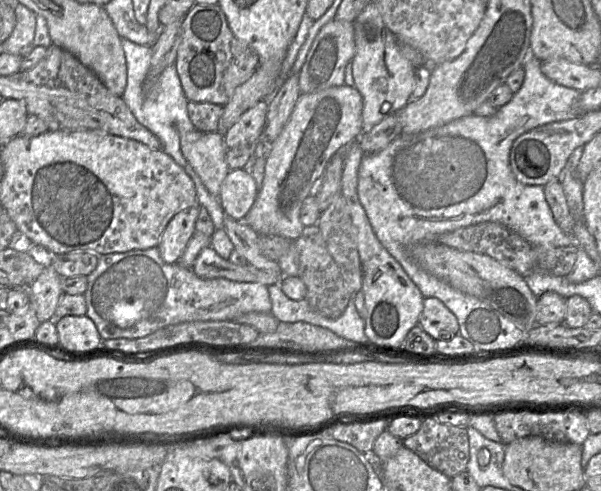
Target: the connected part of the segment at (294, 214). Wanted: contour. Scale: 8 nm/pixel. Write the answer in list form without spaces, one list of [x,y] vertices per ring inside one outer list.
[[[343,84],[314,93],[301,94],[283,130],[266,147],[266,165],[262,187],[243,222],[260,236],[281,236],[295,241],[304,228],[300,220],[303,201],[313,193],[332,156],[362,135],[360,134],[362,131],[362,108],[363,98],[354,86]]]

